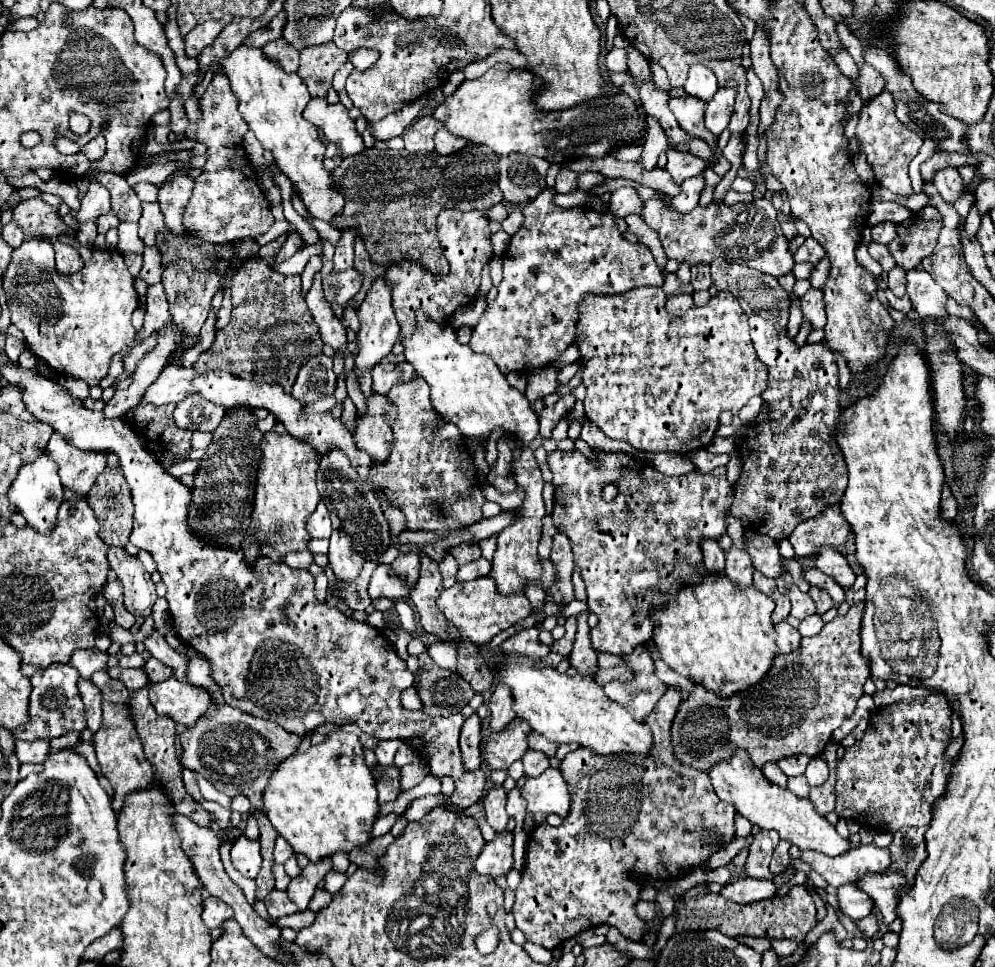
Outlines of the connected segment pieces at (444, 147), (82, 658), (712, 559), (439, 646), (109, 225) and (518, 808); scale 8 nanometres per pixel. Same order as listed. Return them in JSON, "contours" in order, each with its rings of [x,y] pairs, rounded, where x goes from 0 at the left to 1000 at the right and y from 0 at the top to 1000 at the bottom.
{"contours":[[[[445,131],[437,138],[437,156],[441,160],[453,160],[457,156],[461,156],[463,152],[467,152],[467,144],[465,142],[457,142],[457,140],[451,140],[449,135],[445,135]]],[[[97,671],[75,673],[75,675],[73,675],[73,681],[69,684],[69,688],[73,688],[83,702],[89,702],[95,694],[106,692],[108,681],[110,681],[110,677],[104,677],[104,675],[97,673]]],[[[709,557],[705,562],[707,574],[709,574],[709,586],[717,593],[717,595],[729,595],[729,572],[727,568],[721,564],[721,559],[717,557]]],[[[439,665],[433,666],[429,671],[429,675],[433,677],[433,681],[445,690],[445,692],[455,692],[459,688],[459,669],[454,665]]],[[[110,218],[108,222],[102,222],[102,226],[97,226],[97,235],[99,235],[99,241],[108,241],[110,237],[114,237],[114,235],[118,235],[120,233],[120,226],[118,226],[118,222],[114,220],[114,218]]],[[[516,816],[510,824],[510,841],[516,847],[522,847],[524,843],[528,843],[530,835],[528,835],[528,826],[524,826],[524,822],[520,822],[520,816]]]]}

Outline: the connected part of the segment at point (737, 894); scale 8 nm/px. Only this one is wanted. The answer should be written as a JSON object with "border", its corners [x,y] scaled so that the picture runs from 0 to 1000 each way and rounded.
{"border":[[[745,907],[725,917],[723,926],[739,934],[759,934],[765,930],[775,930],[781,923],[781,917],[773,909]]]}

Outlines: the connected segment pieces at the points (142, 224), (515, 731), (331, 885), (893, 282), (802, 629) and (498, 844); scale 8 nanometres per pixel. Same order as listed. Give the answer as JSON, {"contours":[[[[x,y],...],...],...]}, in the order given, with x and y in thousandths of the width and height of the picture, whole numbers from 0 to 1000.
{"contours":[[[[144,210],[144,222],[140,226],[140,245],[146,253],[154,253],[156,243],[166,235],[166,224],[160,210]]],[[[518,741],[506,756],[495,756],[485,772],[489,791],[495,797],[502,797],[510,795],[516,787],[524,785],[524,781],[530,777],[528,760],[532,758],[532,754],[532,748]]],[[[333,899],[333,901],[331,901],[327,906],[326,919],[331,921],[333,925],[337,925],[347,914],[348,910],[349,906],[347,903],[341,903]]],[[[899,274],[895,280],[893,280],[893,291],[891,291],[891,295],[893,295],[893,299],[899,303],[899,305],[910,305],[910,286],[912,286],[912,278],[908,278],[903,274]]],[[[819,634],[819,636],[813,636],[809,642],[805,642],[805,646],[803,646],[803,655],[807,657],[807,659],[817,659],[817,657],[821,657],[825,650],[827,650],[827,642],[825,642],[825,638]]],[[[512,859],[499,861],[499,866],[483,878],[477,890],[477,901],[491,907],[510,905],[516,899],[516,863]]]]}

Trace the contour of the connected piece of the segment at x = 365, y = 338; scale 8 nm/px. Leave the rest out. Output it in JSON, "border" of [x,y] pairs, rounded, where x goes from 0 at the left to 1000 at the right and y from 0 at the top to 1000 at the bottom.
{"border":[[[379,289],[375,293],[375,297],[369,301],[369,307],[367,311],[363,313],[363,317],[359,320],[359,326],[361,326],[361,332],[363,332],[363,338],[359,342],[359,361],[361,365],[357,367],[357,380],[355,380],[355,386],[357,386],[357,392],[359,396],[363,394],[363,386],[367,384],[375,384],[377,377],[389,369],[395,361],[395,357],[399,355],[401,351],[401,334],[397,330],[397,324],[395,324],[395,317],[393,317],[393,301],[391,297],[387,295],[387,289]]]}

